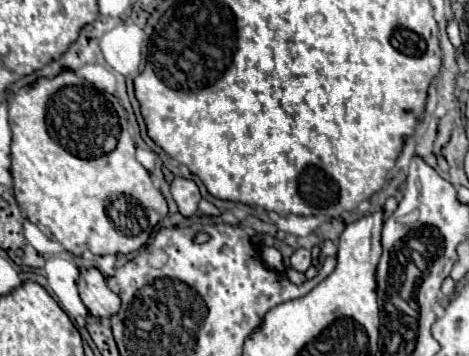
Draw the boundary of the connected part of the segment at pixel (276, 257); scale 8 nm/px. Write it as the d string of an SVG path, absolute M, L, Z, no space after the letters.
M264 247L262 251L260 251L260 255L262 255L262 261L268 265L268 267L272 267L274 271L284 271L284 265L282 265L282 255L280 255L280 251L278 249L274 249L274 247Z

